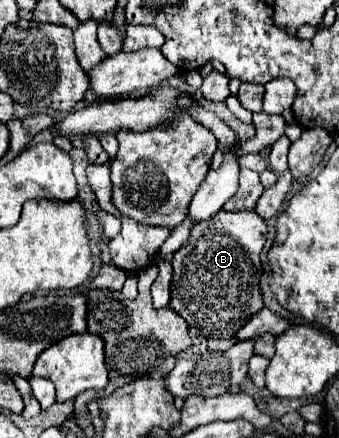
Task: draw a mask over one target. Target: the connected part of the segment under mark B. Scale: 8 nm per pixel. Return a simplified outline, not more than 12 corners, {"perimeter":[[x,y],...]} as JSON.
{"perimeter":[[220,210],[172,254],[170,306],[206,338],[262,308],[266,222]]}

